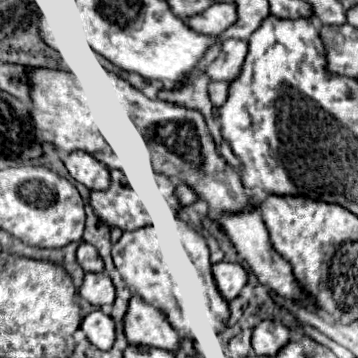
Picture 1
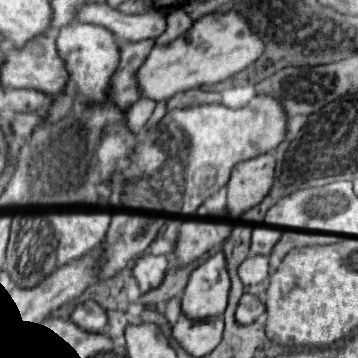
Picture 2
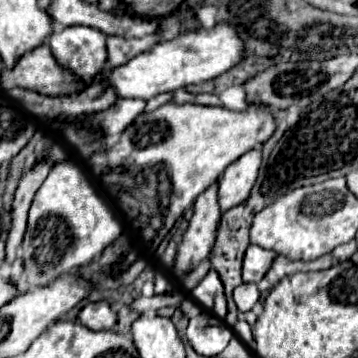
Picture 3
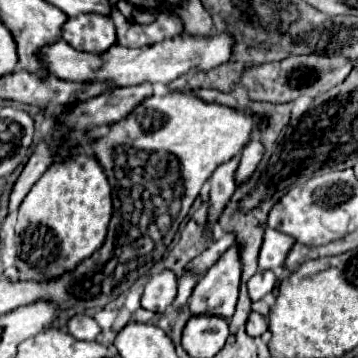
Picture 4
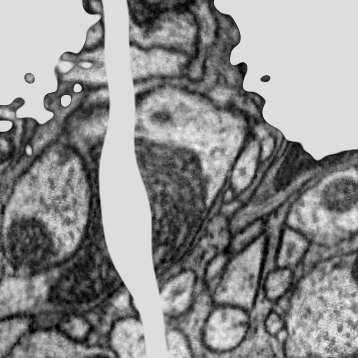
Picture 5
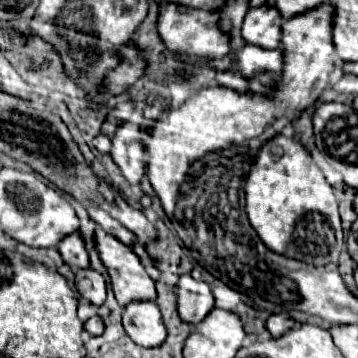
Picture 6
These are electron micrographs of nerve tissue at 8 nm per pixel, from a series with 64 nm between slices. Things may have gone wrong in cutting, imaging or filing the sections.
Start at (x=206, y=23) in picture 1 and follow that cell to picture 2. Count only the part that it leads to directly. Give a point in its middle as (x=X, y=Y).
(x=142, y=26)

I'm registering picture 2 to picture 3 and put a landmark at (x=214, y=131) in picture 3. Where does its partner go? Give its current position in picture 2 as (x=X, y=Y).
(x=220, y=133)

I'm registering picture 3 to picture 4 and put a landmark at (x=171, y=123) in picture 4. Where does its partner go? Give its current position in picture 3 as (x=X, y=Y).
(x=162, y=133)

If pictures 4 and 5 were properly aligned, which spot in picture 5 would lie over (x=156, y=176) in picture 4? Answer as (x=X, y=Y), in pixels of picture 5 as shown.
(x=179, y=173)

